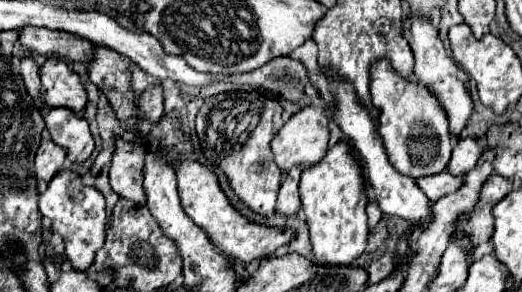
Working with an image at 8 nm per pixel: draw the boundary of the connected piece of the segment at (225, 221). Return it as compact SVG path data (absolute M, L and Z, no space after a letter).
M182 160L178 164L176 176L178 176L178 194L180 194L182 210L196 226L200 226L206 232L206 236L216 246L216 250L220 250L228 260L234 260L236 264L250 264L256 258L260 260L272 254L276 248L284 246L292 238L292 232L280 234L280 230L276 228L258 226L248 222L244 216L240 216L222 194L218 178L208 166L194 160Z

